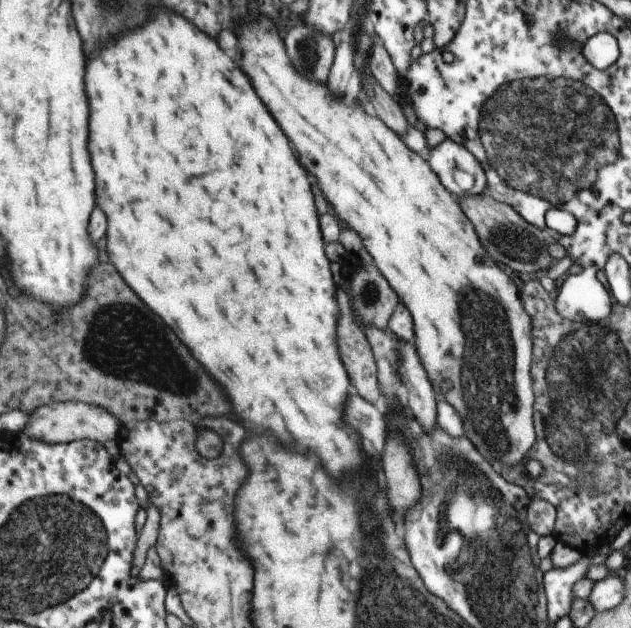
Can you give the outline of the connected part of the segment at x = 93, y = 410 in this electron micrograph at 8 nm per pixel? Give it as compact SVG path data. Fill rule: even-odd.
M56 402L45 404L38 411L30 413L29 422L23 429L32 439L47 444L67 444L76 440L92 440L104 443L108 439L117 440L121 423L118 417L94 404L86 402Z

